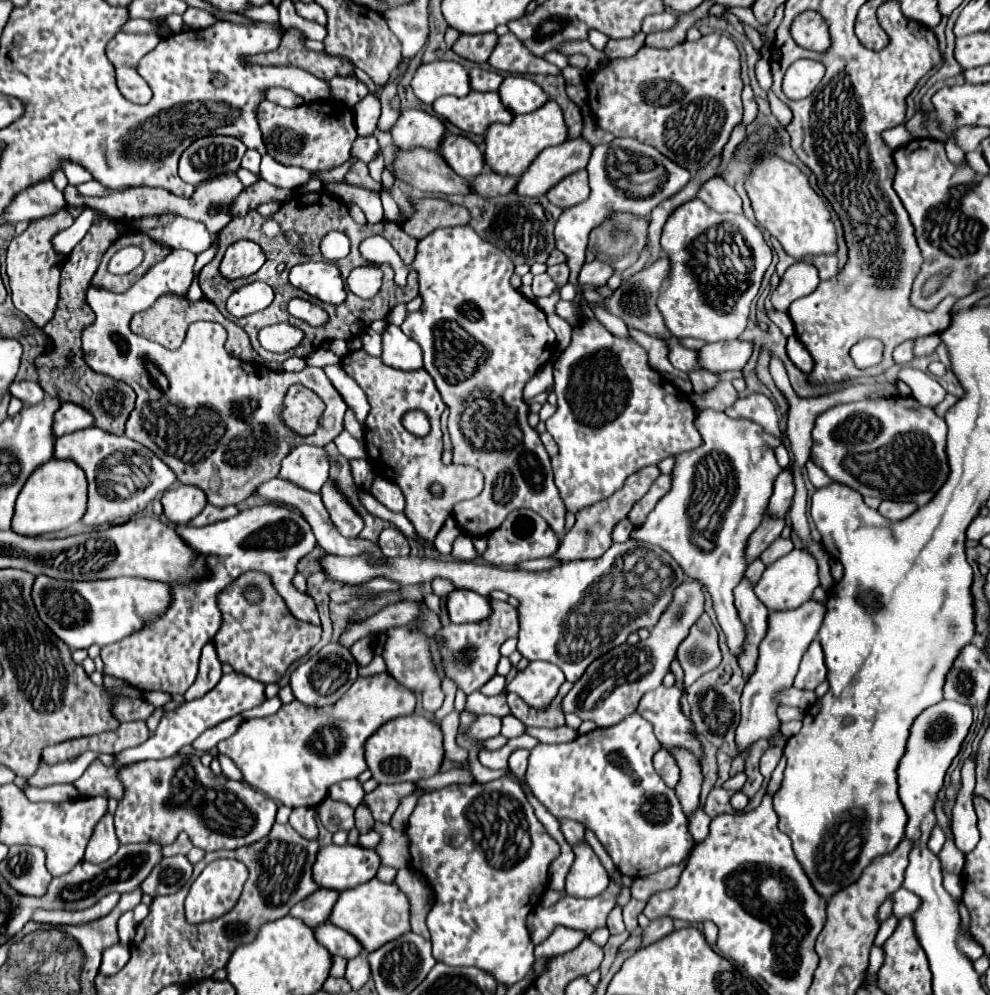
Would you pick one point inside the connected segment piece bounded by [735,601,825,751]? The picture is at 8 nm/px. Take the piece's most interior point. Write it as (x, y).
(789, 633)

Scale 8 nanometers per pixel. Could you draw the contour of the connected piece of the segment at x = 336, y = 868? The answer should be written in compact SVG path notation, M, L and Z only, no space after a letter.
M329 845L319 849L313 877L319 887L347 891L377 875L381 859L373 849L361 845Z

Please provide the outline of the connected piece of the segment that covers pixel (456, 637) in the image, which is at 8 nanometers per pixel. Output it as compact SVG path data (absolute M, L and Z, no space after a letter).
M493 601L493 615L481 623L471 625L449 625L439 631L439 635L445 639L445 645L439 647L443 655L443 667L447 677L451 677L459 689L465 693L473 693L481 689L493 675L499 663L499 647L509 639L517 637L519 621L517 621L517 609L511 607L507 601Z

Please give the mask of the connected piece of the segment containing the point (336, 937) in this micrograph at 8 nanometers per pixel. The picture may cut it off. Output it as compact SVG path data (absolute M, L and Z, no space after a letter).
M323 923L323 925L315 927L315 935L329 949L331 955L341 955L345 959L353 959L359 953L363 953L363 945L353 935L349 935L347 931L343 931L341 927L337 927L333 923Z

